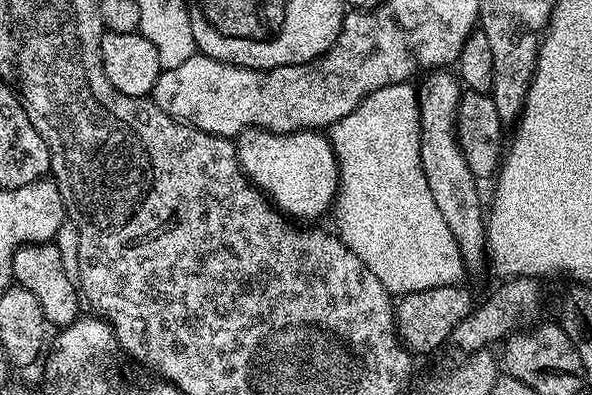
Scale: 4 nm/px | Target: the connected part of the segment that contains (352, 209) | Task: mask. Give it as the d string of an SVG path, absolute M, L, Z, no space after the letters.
M400 82L399 84L391 84L390 86L373 90L357 105L355 112L343 116L343 120L335 123L327 134L329 143L332 144L333 151L337 157L337 197L331 207L331 218L337 221L336 233L341 241L345 243L345 247L351 252L355 252L355 256L359 256L361 265L366 266L371 272L375 272L375 276L381 281L383 288L387 288L390 295L393 296L414 294L427 288L455 286L462 281L460 278L467 274L467 267L465 261L461 258L459 244L455 240L455 236L451 236L451 228L443 220L443 212L439 212L439 208L435 208L435 199L431 197L431 188L427 188L427 176L423 176L415 98L411 90L409 94L409 88L411 88L409 82Z

